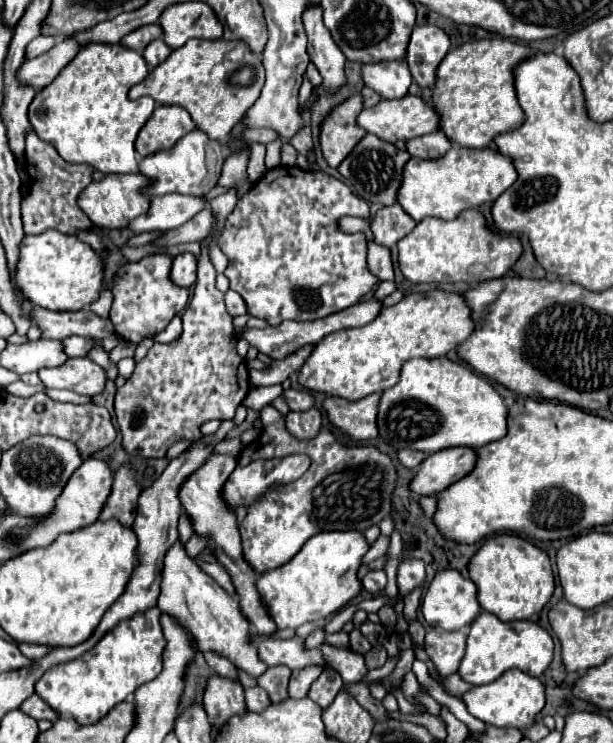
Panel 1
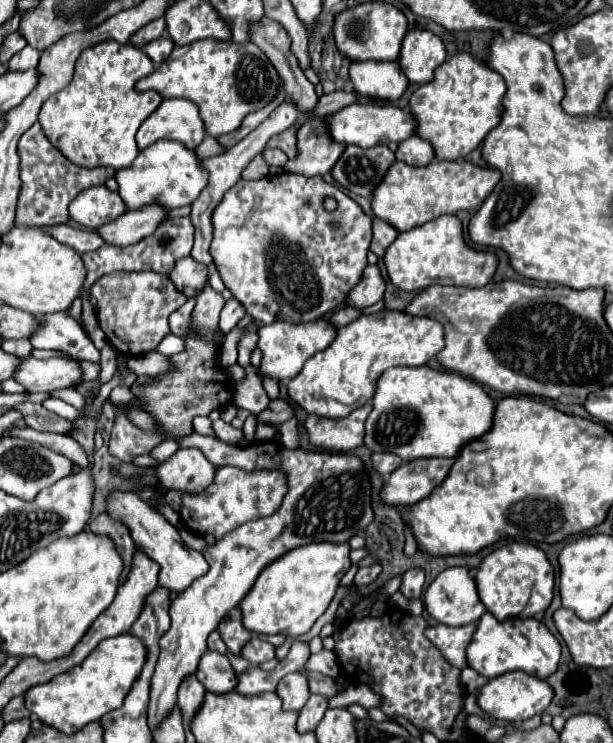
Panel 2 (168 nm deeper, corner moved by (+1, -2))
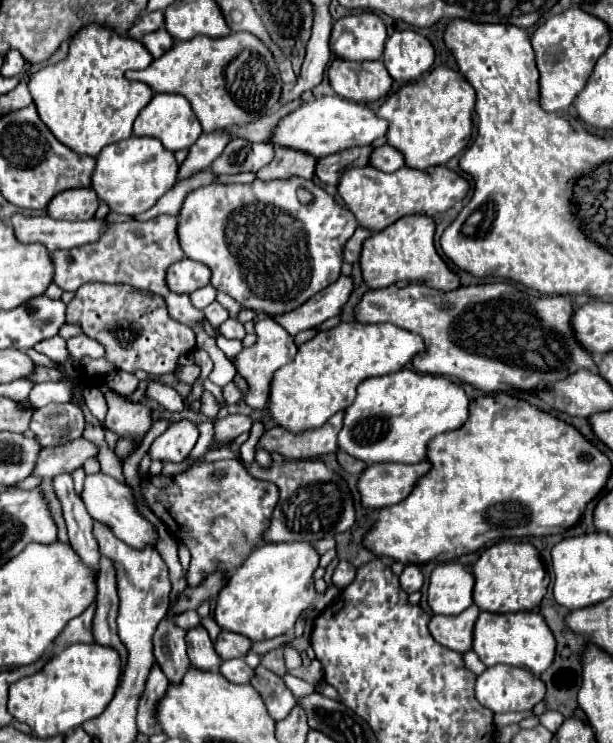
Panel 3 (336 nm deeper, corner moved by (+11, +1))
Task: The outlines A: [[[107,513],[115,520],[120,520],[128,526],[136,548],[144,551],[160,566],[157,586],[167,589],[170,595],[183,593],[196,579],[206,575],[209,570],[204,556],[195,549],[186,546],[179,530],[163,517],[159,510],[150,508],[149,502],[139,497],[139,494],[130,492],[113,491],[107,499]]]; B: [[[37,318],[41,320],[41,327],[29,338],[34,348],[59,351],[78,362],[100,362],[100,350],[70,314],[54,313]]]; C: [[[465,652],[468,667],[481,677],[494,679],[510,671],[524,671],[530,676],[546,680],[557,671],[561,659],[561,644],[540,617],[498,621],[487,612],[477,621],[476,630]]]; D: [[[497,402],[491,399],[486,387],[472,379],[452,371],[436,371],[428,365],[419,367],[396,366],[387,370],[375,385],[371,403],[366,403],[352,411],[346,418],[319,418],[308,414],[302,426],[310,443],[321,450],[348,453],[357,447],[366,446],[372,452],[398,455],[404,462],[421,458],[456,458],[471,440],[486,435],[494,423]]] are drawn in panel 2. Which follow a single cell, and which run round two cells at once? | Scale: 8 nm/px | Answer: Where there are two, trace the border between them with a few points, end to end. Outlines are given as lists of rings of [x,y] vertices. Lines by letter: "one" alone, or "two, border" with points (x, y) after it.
A: one
B: one
C: one
D: two, border (371, 403), (371, 411), (367, 415), (364, 424), (365, 434), (363, 443), (365, 445)

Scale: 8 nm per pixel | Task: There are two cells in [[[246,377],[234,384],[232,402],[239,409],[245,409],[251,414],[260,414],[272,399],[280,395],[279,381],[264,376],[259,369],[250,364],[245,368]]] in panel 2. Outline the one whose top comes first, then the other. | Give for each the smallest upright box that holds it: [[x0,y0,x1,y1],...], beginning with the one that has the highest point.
[[232,364,270,414],[257,369,280,399]]

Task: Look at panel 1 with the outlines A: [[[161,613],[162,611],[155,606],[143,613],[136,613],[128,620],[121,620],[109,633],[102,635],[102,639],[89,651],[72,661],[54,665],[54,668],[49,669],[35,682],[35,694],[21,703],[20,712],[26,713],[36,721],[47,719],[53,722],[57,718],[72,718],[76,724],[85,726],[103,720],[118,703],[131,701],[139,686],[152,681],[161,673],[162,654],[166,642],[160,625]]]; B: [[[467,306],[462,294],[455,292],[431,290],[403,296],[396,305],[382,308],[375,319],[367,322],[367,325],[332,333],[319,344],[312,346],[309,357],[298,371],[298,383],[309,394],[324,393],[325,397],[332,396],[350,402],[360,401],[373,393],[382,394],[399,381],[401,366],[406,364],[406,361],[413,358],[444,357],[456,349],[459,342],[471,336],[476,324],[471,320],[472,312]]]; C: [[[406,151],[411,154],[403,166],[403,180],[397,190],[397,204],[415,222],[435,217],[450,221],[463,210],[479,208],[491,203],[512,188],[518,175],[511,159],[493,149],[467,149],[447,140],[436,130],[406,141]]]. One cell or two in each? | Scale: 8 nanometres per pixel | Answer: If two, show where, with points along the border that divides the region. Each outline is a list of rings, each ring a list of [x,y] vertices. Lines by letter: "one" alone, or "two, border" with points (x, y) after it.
A: two, border (35, 694), (48, 706), (60, 717)
B: one
C: two, border (452, 144), (437, 159), (411, 157)

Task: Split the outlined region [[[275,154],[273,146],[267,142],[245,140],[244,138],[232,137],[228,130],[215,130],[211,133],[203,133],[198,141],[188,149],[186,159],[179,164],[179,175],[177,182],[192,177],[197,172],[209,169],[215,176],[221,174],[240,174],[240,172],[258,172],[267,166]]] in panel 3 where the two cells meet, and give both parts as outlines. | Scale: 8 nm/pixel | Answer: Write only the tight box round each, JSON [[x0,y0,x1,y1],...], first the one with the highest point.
[[177,130,232,182],[209,137,275,176]]

